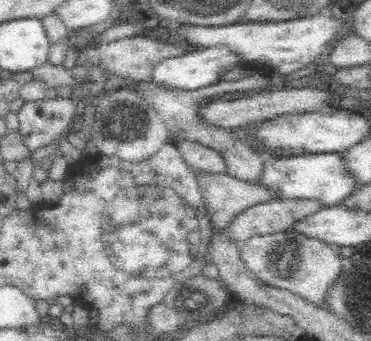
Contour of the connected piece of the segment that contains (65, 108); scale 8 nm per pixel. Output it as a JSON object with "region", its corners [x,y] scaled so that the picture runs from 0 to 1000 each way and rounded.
{"region":[[[183,287],[67,299],[43,331],[51,393],[84,446],[175,396],[197,361],[208,299]]]}

